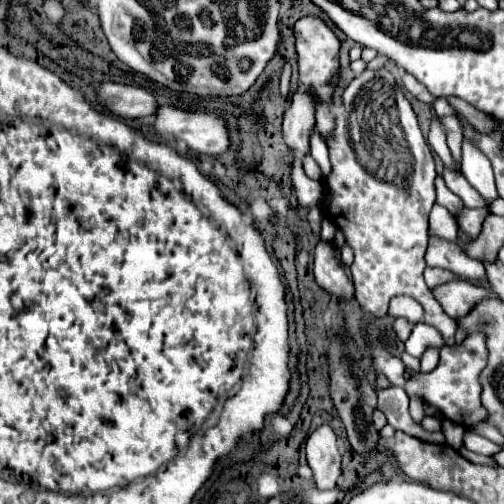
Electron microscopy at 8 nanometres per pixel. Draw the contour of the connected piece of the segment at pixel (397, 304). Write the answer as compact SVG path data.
M399 296L399 298L391 300L388 315L391 318L407 318L411 322L421 322L421 318L423 318L423 312L419 310L419 302L415 302L409 296Z

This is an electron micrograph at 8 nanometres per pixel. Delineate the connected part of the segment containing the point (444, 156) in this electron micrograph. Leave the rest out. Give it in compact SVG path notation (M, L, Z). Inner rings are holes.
M439 116L431 118L429 146L431 146L431 150L443 160L445 166L451 166L453 170L457 170L457 168L455 168L455 162L451 160L451 152L449 152L449 148L447 148L447 144L445 144L445 128L443 128L443 122L441 122Z

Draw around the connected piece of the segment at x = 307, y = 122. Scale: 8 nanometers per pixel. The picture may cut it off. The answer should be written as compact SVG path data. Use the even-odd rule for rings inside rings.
M301 88L293 94L289 108L283 114L283 138L289 150L297 156L309 154L309 138L315 124L315 96L311 96L309 88Z

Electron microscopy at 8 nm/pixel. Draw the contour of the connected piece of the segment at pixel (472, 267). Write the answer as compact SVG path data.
M429 236L429 246L425 254L427 266L437 266L437 268L447 268L463 278L469 280L479 280L481 286L491 288L487 278L485 278L485 268L479 260L467 256L461 250L459 242L443 240L439 236Z

